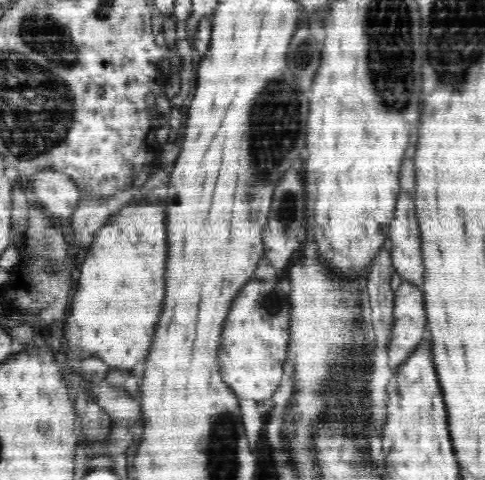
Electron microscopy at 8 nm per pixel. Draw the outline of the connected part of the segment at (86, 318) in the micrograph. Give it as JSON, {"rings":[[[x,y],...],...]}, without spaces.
{"rings":[[[131,203],[119,213],[115,212],[103,229],[95,233],[88,247],[87,259],[81,267],[81,279],[71,305],[71,315],[65,327],[65,339],[71,347],[71,356],[77,360],[98,357],[108,367],[118,371],[131,371],[148,356],[157,323],[162,313],[164,293],[163,269],[167,263],[167,231],[163,225],[163,205],[157,203]]]}

